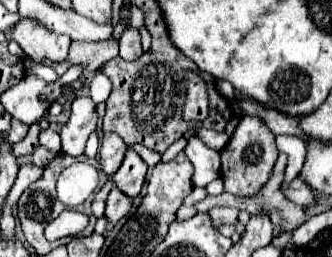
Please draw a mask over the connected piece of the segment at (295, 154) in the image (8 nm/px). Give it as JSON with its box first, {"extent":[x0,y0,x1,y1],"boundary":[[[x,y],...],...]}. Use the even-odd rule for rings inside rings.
{"extent":[275,134,307,182],"boundary":[[[279,134],[279,136],[275,136],[275,140],[277,140],[277,148],[289,156],[285,182],[291,182],[301,172],[301,166],[305,162],[307,144],[301,138],[297,138],[297,136],[281,136]]]}

